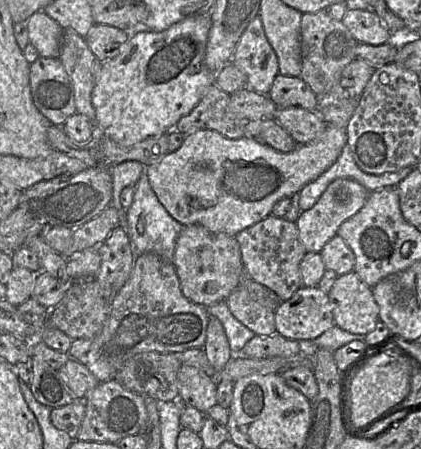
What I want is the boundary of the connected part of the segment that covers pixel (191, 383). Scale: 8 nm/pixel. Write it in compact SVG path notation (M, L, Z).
M181 365L177 373L178 401L183 406L192 406L202 413L217 404L217 382L200 369Z

